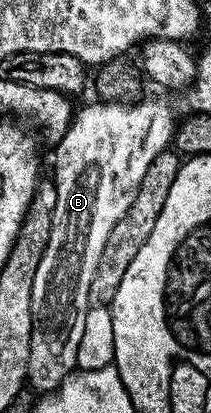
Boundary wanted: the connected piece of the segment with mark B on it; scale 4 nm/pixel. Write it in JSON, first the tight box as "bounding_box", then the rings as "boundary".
{"bounding_box":[26,97,176,392],"boundary":[[[147,97],[128,106],[119,102],[94,100],[91,106],[73,115],[70,127],[53,147],[56,208],[52,212],[52,236],[48,236],[48,248],[44,248],[44,260],[36,268],[36,280],[32,280],[32,348],[28,352],[26,376],[29,385],[38,392],[54,392],[64,379],[75,373],[78,361],[76,348],[86,331],[86,313],[90,310],[88,288],[92,288],[92,276],[96,276],[96,264],[100,264],[100,252],[108,244],[116,220],[128,212],[148,164],[171,145],[176,129],[174,110],[158,98]]]}

